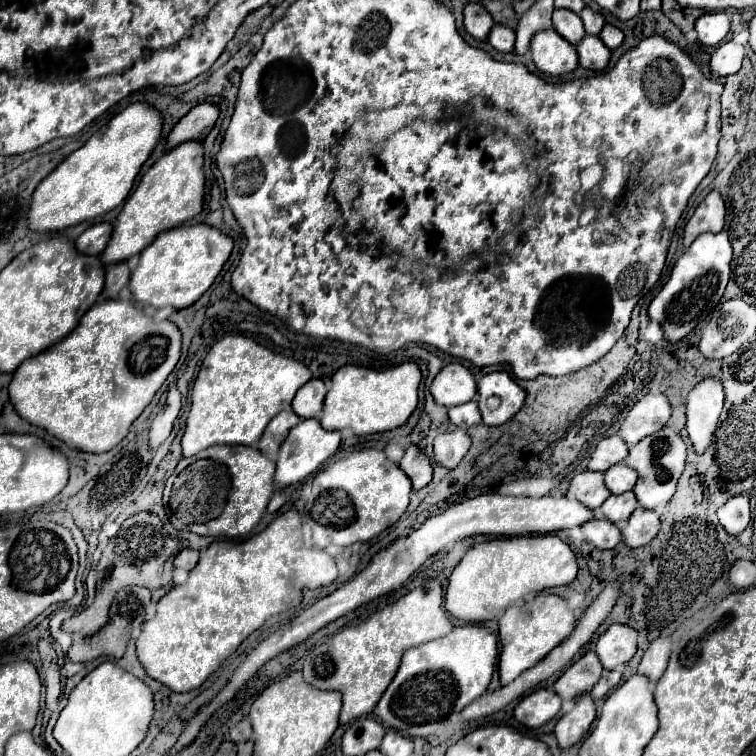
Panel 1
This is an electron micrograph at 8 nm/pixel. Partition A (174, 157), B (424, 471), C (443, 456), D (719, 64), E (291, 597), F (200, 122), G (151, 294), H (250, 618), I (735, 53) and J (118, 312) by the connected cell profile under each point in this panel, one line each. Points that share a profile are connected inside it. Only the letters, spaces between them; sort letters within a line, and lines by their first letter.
A
B
C
D I
E H
F
G
J

